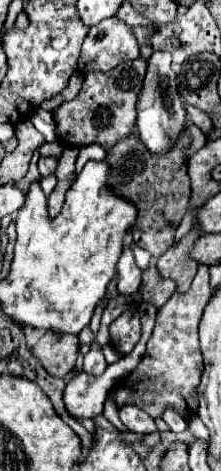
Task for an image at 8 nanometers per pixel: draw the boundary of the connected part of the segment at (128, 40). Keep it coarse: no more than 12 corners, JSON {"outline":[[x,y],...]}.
{"outline":[[117,17],[89,29],[79,71],[137,59],[139,43]]}

